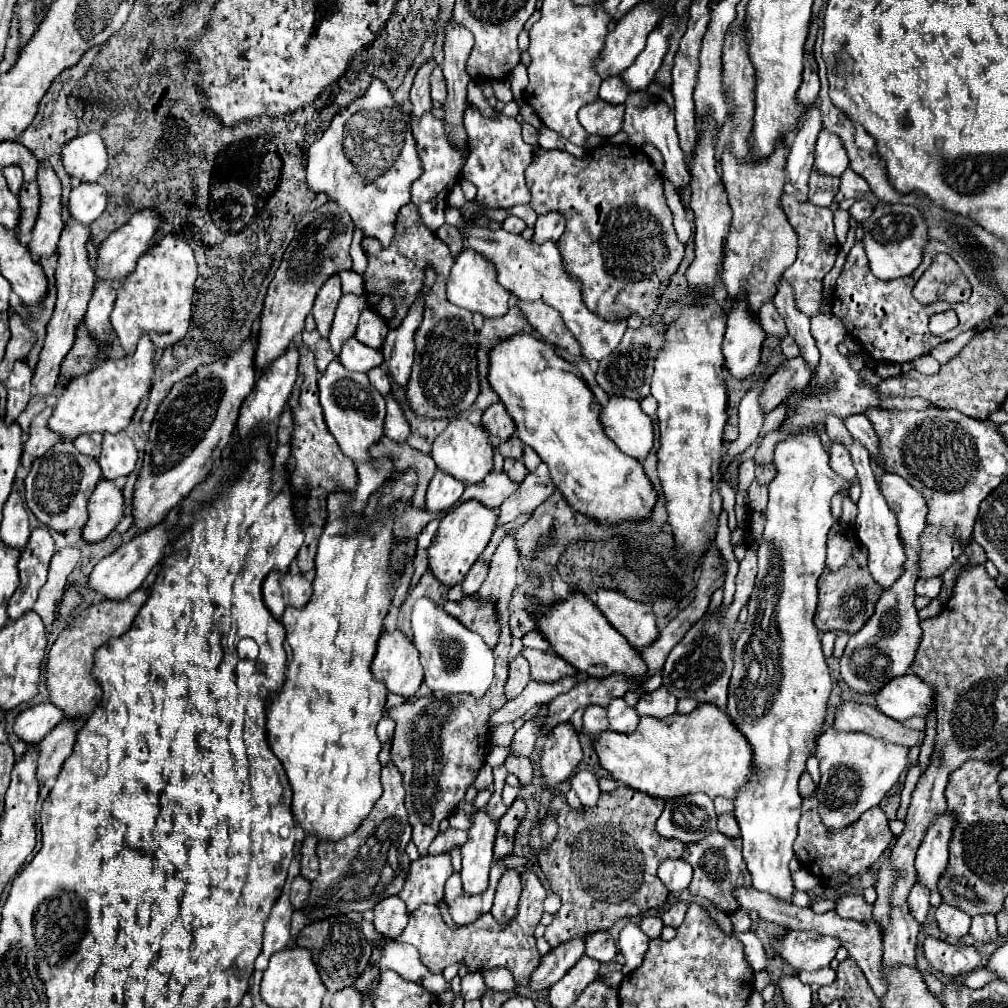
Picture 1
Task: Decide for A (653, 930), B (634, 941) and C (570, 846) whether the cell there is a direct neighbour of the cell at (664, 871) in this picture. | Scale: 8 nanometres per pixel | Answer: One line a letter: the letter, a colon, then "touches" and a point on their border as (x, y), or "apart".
A: apart
B: apart
C: touches (660, 878)

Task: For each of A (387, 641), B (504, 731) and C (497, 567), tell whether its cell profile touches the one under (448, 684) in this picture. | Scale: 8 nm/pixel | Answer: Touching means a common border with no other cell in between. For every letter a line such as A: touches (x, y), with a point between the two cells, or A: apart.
A: touches (419, 659)
B: apart
C: touches (472, 694)

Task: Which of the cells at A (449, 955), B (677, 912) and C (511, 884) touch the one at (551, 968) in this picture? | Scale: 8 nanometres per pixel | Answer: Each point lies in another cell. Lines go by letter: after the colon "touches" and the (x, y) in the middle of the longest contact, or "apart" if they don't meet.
A: touches (534, 971)
B: apart
C: apart

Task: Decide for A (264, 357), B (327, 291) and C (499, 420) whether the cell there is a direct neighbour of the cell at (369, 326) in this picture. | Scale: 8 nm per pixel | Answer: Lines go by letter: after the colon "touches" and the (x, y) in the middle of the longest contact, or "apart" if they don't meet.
A: apart
B: apart
C: apart

